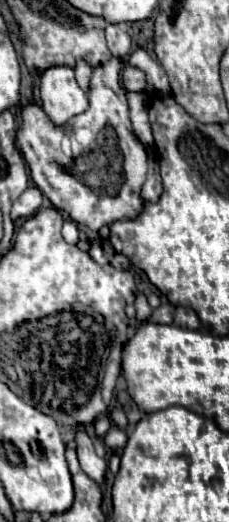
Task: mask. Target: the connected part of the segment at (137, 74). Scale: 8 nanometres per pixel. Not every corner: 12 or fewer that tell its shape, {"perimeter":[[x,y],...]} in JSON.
{"perimeter":[[127,65],[122,83],[129,92],[145,90],[145,72]]}

